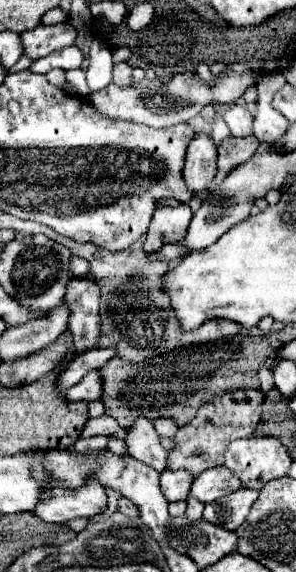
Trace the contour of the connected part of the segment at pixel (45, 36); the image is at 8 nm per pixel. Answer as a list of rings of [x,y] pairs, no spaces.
[[[70,23],[38,25],[36,29],[22,33],[24,55],[28,55],[30,59],[40,59],[68,45],[74,45],[74,39],[76,39],[76,29]]]

